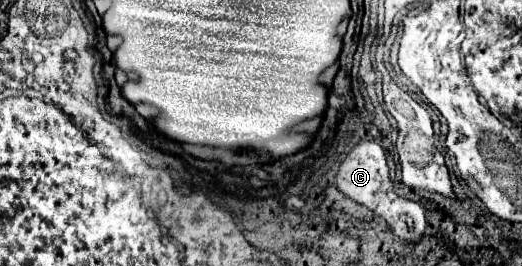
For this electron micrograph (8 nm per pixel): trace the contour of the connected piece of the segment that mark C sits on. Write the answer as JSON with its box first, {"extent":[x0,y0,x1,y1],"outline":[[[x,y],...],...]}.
{"extent":[337,141,427,241],"outline":[[[359,141],[351,153],[345,157],[345,161],[341,163],[339,171],[337,171],[337,189],[347,195],[349,199],[353,199],[359,205],[369,207],[371,211],[375,211],[379,217],[383,217],[387,221],[387,225],[393,229],[393,233],[405,241],[419,241],[427,221],[425,221],[425,211],[419,203],[403,199],[393,191],[393,183],[389,179],[389,167],[387,167],[387,159],[385,159],[385,151],[379,143],[375,141]]]}

